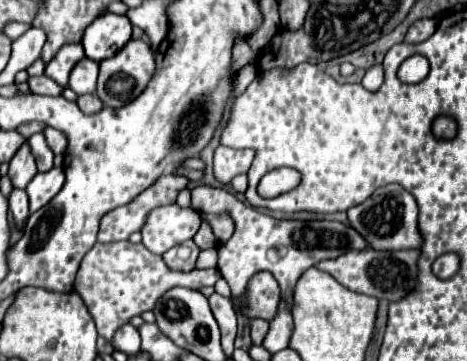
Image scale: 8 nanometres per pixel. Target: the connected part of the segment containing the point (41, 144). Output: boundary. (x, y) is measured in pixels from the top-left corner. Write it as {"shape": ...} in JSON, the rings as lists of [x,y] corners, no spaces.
{"shape":[[[29,138],[29,146],[31,146],[31,152],[35,156],[35,162],[37,162],[37,170],[39,172],[47,172],[51,170],[53,166],[53,152],[51,148],[47,146],[45,138]]]}

